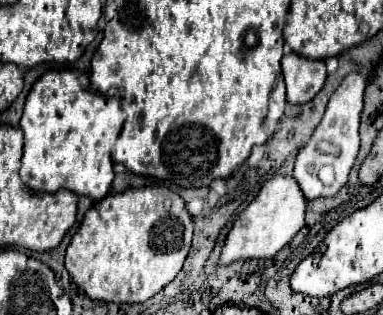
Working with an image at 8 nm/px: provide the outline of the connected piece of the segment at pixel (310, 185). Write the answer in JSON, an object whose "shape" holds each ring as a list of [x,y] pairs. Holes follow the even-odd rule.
{"shape":[[[350,72],[338,90],[332,94],[326,114],[318,128],[314,130],[308,144],[298,152],[296,166],[294,166],[294,178],[298,180],[302,192],[306,192],[308,200],[320,198],[320,196],[334,196],[338,190],[348,182],[348,174],[356,162],[358,150],[360,150],[360,114],[364,108],[364,90],[366,80],[358,72]],[[324,166],[332,166],[332,176],[324,178]]]}

